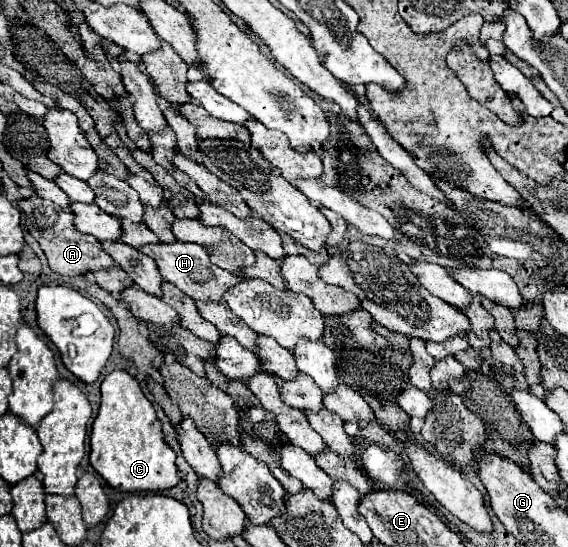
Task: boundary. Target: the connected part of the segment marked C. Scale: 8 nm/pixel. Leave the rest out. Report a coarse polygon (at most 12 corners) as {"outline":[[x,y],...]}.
{"outline":[[112,371],[90,465],[116,491],[180,481],[152,403]]}

